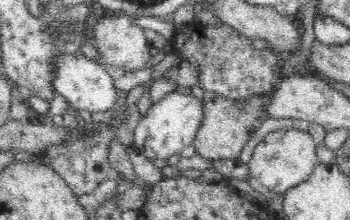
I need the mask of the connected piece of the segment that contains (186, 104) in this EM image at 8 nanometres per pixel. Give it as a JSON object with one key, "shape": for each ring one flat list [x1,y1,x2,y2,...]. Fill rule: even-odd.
{"shape":[[189,91,173,92,165,95,159,103,152,104,148,113,134,130,133,148,143,152,147,159,168,159,173,154,181,153,185,146,193,144,204,120,204,102]]}

